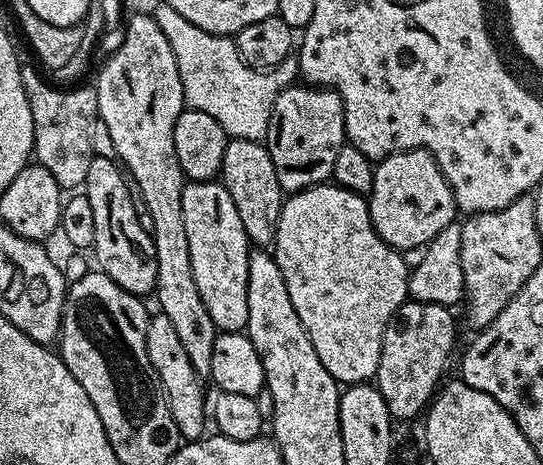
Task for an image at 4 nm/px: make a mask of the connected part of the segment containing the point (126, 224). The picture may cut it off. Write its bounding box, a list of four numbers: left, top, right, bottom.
[83,156,157,299]

